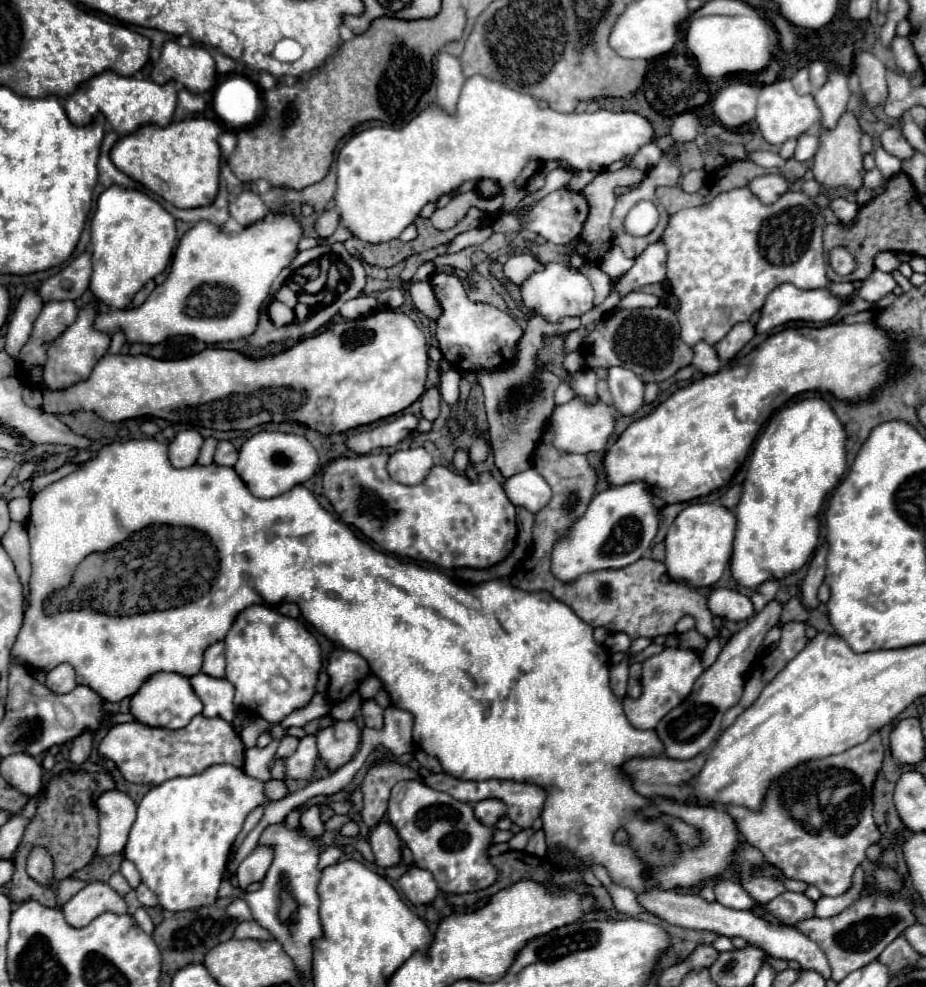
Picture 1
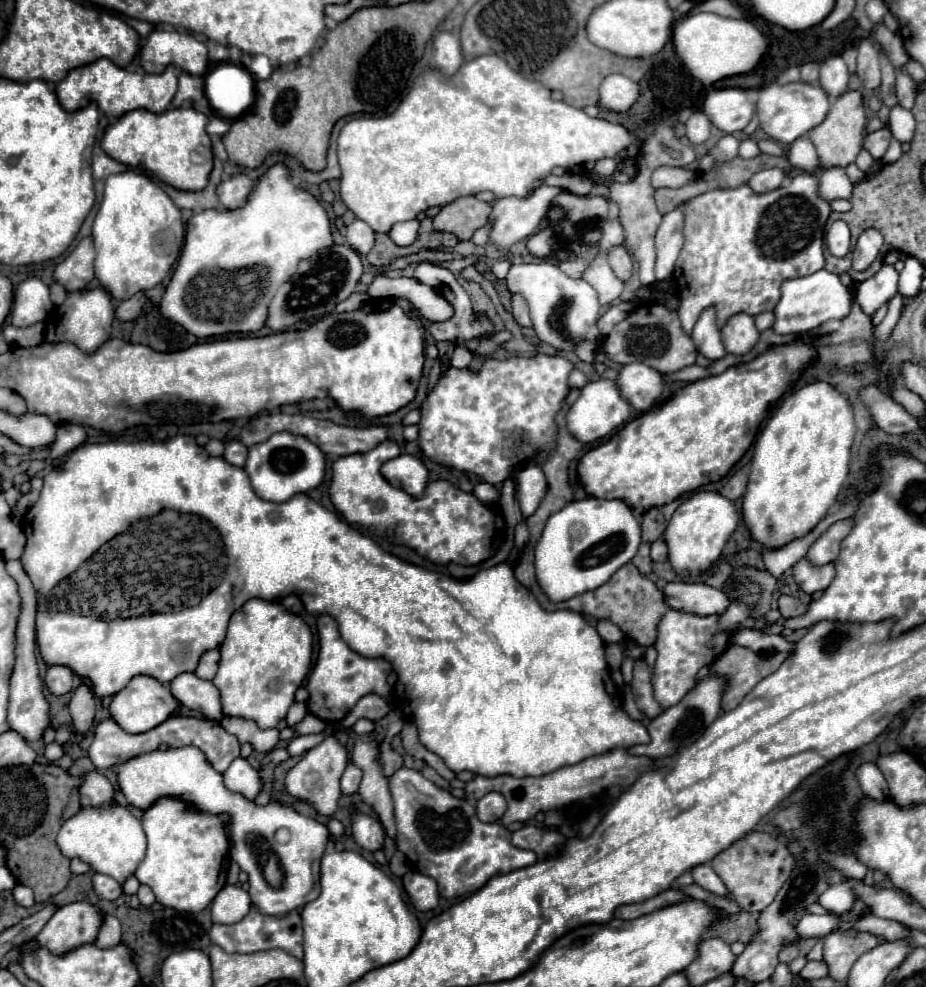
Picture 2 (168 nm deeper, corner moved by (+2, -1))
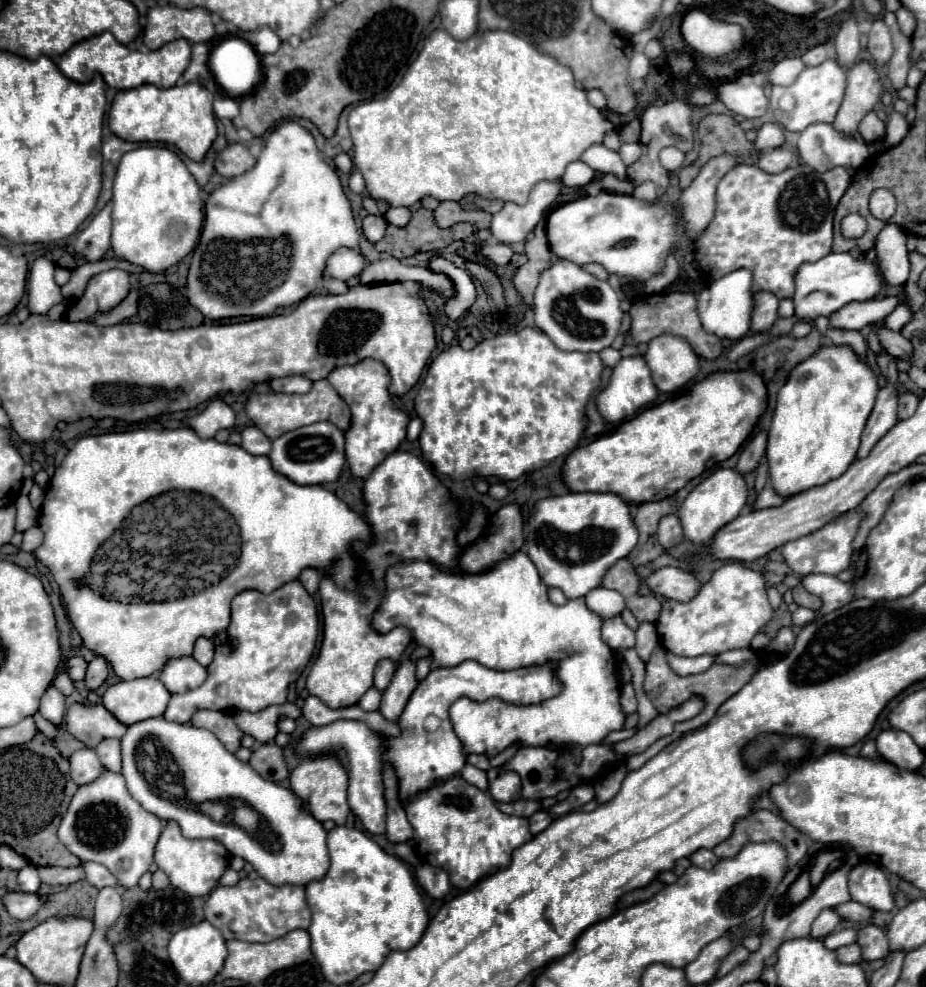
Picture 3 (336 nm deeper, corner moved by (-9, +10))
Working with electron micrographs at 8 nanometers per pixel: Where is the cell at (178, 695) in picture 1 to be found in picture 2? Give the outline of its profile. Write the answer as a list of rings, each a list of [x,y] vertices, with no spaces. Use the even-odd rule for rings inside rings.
[[[138,676],[134,678],[124,690],[120,690],[118,694],[114,694],[112,702],[110,702],[110,716],[112,720],[122,728],[126,730],[128,734],[140,734],[140,732],[148,732],[152,728],[156,728],[158,724],[162,724],[164,720],[170,718],[170,714],[174,710],[182,712],[182,716],[190,716],[192,712],[182,706],[172,694],[170,690],[166,690],[166,684],[160,684],[160,682],[154,682],[154,678],[146,678],[146,676]]]

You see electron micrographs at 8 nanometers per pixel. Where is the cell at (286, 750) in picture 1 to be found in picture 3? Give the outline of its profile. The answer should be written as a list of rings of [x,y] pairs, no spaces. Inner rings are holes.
[[[265,743],[257,751],[253,751],[249,765],[267,781],[283,781],[289,777],[289,769],[283,757],[283,749],[277,743]]]

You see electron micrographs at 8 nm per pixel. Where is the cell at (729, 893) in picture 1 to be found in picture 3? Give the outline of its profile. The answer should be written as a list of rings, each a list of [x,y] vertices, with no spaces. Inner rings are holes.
[[[699,849],[689,859],[691,859],[691,863],[695,867],[701,867],[701,869],[713,869],[717,865],[717,861],[719,861],[717,855],[713,855],[713,851],[709,851],[709,849]]]

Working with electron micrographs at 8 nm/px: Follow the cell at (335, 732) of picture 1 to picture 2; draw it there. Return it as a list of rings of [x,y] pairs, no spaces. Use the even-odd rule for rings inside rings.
[[[326,738],[322,744],[308,750],[302,756],[302,760],[286,774],[284,786],[292,798],[308,802],[320,816],[330,818],[336,812],[338,800],[342,796],[340,778],[342,778],[346,766],[348,766],[348,750],[336,738]]]

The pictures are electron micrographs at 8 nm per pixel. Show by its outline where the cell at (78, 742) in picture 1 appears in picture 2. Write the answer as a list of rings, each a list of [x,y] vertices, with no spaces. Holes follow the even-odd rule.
[[[80,684],[68,704],[76,732],[88,732],[94,726],[94,692],[88,684]]]

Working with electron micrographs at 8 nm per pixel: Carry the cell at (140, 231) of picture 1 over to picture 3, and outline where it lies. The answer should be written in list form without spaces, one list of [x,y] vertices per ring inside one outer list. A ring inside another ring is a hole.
[[[139,147],[123,155],[113,183],[111,249],[119,259],[161,273],[193,251],[203,227],[199,185],[185,163],[165,147]]]

